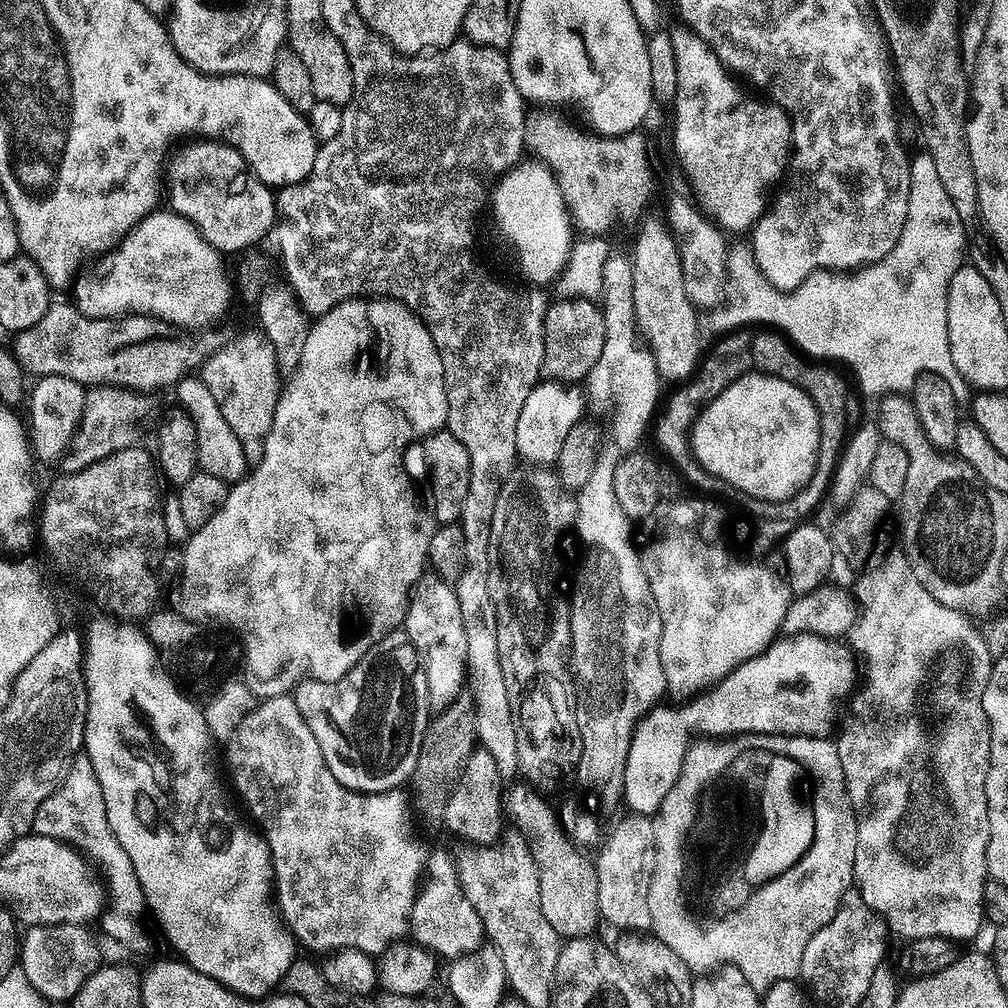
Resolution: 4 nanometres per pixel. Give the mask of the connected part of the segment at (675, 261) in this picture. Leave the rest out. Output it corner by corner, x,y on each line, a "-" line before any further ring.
647,220
639,225
641,228
636,236
636,245
630,251
636,330
652,353
661,377
665,381
684,382
695,373
702,359
700,332
696,329
698,312
686,294
675,237
666,224
658,220

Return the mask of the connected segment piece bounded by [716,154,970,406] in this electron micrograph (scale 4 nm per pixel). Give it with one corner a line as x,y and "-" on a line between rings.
926,154
920,156
912,156
908,173
910,174
910,198
906,206
906,222
902,222
902,234
898,234
898,242
894,246
894,250
890,250
890,254
883,256
878,262
873,264
865,264
863,268
857,268
852,271
844,270
821,270
812,272
805,280
788,292
783,292
770,283
760,272
760,267
756,265
756,259
752,253
751,247
727,249
726,263
726,284
736,291
736,300
732,300
720,313
716,316
716,324
720,330
732,330
737,326
748,326
744,324
760,324
756,326
767,326
769,329
775,330
783,334
801,353
807,354
812,358
819,358
824,362
836,362
832,360
841,360
844,364
852,367
852,372
856,375
856,380
860,383
860,388
868,396
879,398
881,396
890,396
893,394
907,393
913,386
918,377
925,374
929,376
937,376
946,382
946,386
950,390
950,394
956,400
957,405
964,406
970,400
970,388
965,384
958,370
955,369
954,363
951,362
950,346
947,340
947,287
950,286
950,280
955,272
961,268
966,260
966,245
964,243
964,231
962,230
962,218
958,218
958,213
954,211
954,202
950,202
950,197
946,195
946,190
942,187
942,182
938,179
934,167
934,160

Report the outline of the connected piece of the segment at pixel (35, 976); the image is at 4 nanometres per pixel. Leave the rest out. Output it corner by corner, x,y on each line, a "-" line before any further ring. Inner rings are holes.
41,924
31,925
26,931
20,944
20,968
27,975
27,980
47,997
48,1000
63,1002
71,1001
76,991
88,981
99,968
102,967
100,960
100,944
96,936
91,932
91,927
81,924

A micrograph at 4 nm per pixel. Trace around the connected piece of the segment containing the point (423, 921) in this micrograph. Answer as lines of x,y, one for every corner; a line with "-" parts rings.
451,851
427,853
426,871
412,907
410,932
411,935
416,935
413,936
415,943
421,944
440,958
465,956
481,947
485,939
484,927
460,885
460,873
456,870
456,861

